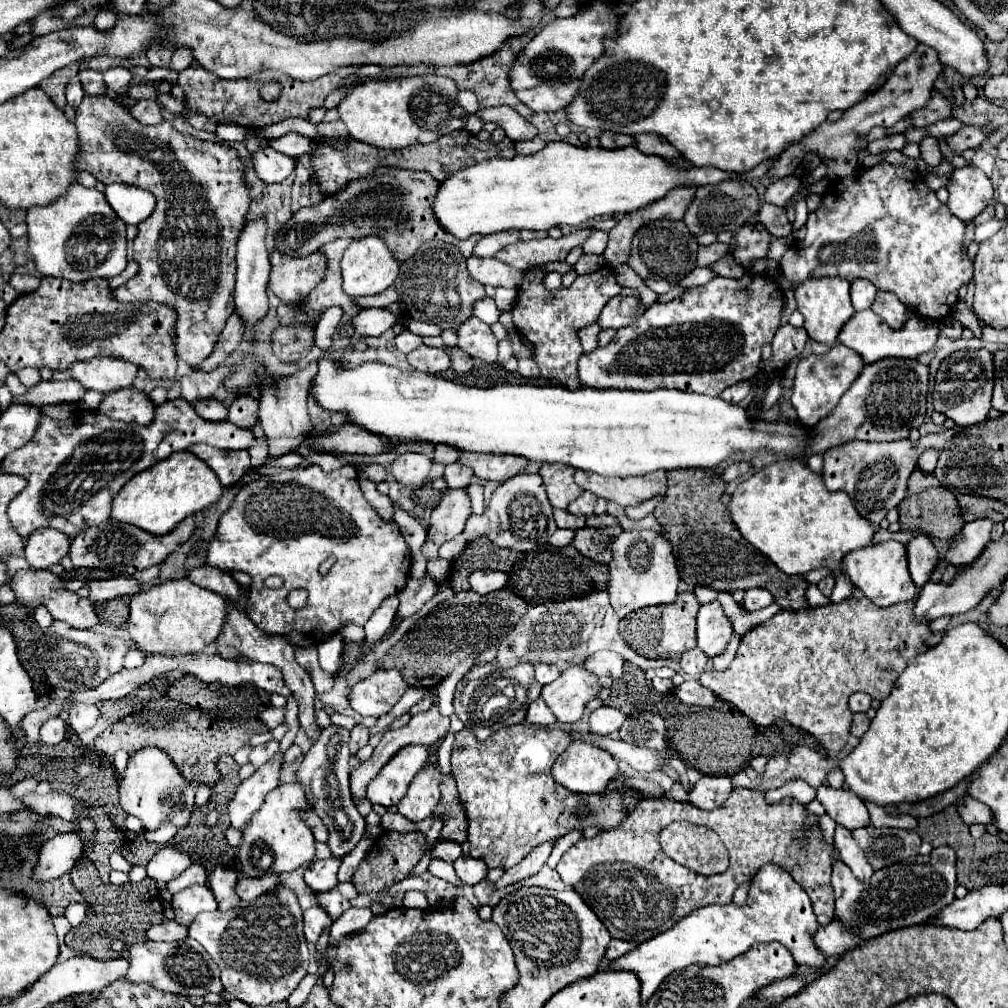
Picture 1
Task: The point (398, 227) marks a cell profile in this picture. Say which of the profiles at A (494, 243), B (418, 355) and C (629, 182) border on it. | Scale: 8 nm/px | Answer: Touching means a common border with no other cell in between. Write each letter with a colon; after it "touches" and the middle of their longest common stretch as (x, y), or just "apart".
A: touches (474, 245)
B: apart
C: touches (440, 225)

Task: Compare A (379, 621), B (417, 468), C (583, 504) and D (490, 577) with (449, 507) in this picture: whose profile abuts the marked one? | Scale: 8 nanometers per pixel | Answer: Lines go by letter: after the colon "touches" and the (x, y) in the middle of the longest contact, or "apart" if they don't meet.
A: apart
B: apart
C: apart
D: apart

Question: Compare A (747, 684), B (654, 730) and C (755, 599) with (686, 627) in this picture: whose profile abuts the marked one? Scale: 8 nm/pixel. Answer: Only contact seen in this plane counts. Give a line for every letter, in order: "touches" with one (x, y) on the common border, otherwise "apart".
A: apart
B: apart
C: apart

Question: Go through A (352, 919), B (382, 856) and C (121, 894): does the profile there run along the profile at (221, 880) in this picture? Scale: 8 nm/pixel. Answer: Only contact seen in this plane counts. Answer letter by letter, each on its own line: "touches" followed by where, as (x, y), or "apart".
A: apart
B: apart
C: apart

